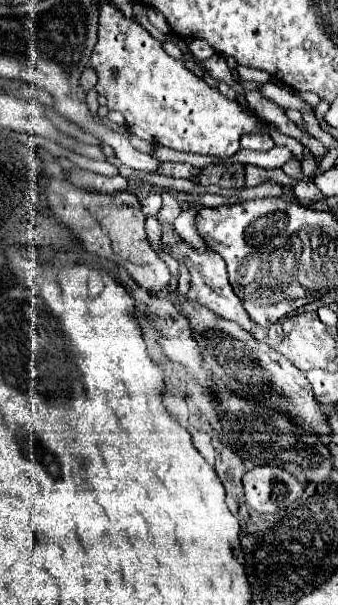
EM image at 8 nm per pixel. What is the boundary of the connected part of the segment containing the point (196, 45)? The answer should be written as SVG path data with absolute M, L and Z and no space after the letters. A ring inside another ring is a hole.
M198 38L198 40L190 40L188 48L190 48L190 52L194 54L196 60L206 60L206 58L210 58L210 56L216 54L214 48L212 48L206 40L202 40L202 38Z

